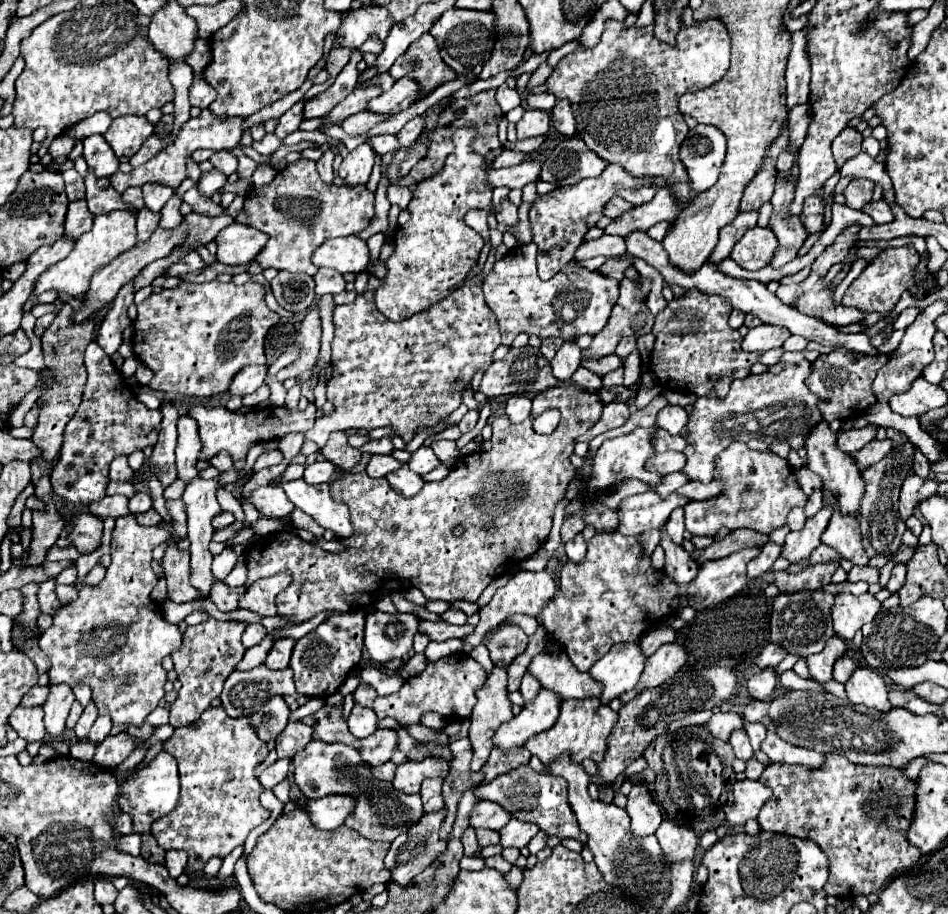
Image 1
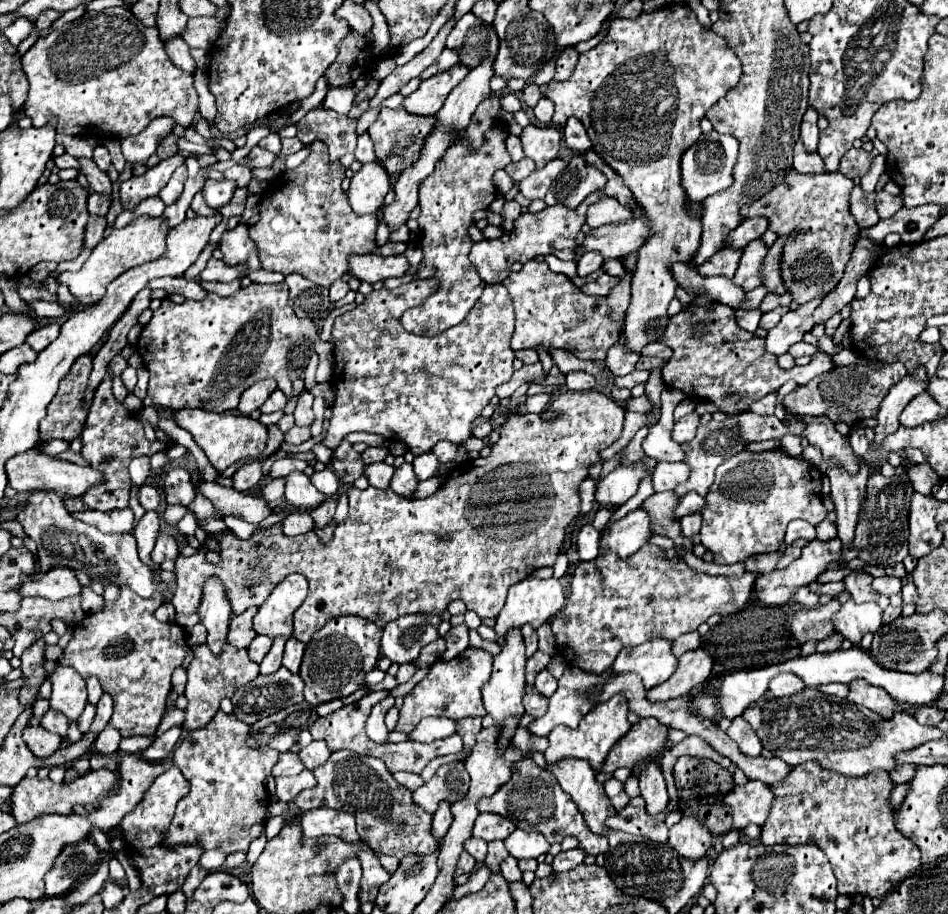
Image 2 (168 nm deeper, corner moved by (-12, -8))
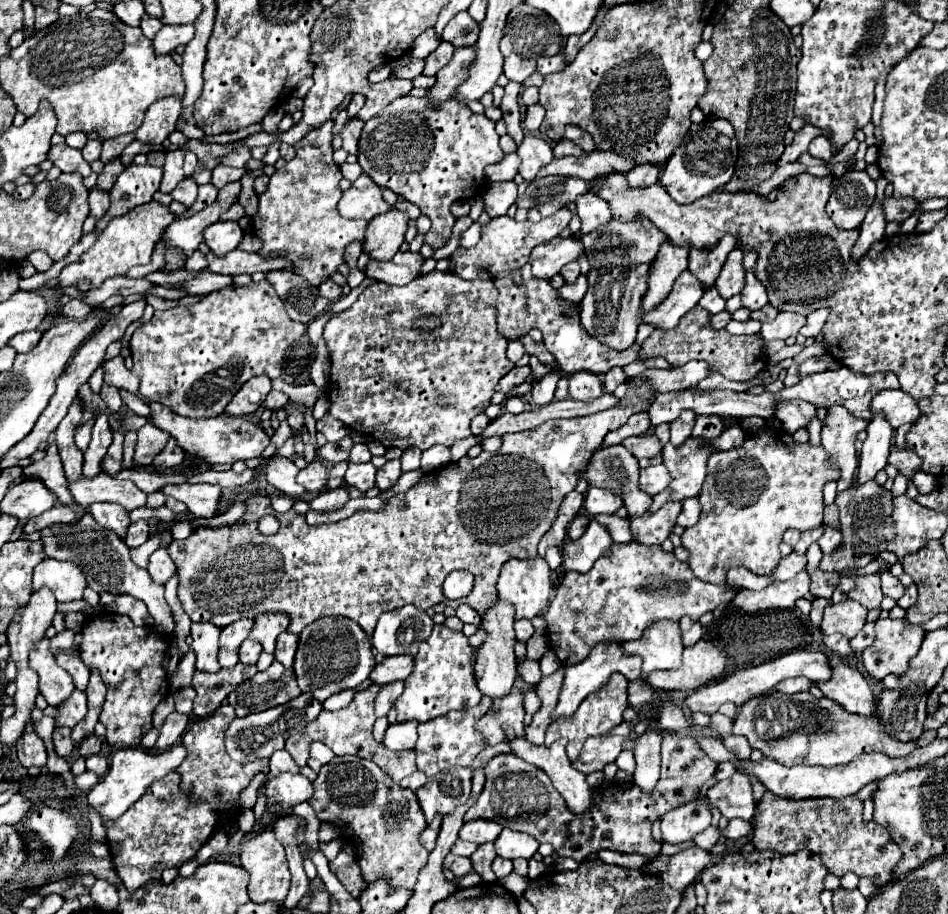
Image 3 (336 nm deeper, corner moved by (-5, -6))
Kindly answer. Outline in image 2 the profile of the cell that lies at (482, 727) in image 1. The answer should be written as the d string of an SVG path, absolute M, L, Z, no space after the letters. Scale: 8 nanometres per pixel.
M513 628L513 632L507 632L505 636L505 646L503 650L495 656L493 662L493 672L491 678L487 680L487 684L483 684L481 692L483 692L483 704L487 710L487 716L483 718L483 726L495 726L499 724L501 730L501 746L507 746L509 738L515 734L517 726L519 726L519 718L525 714L523 710L523 696L525 696L525 648L523 648L523 636L519 628Z

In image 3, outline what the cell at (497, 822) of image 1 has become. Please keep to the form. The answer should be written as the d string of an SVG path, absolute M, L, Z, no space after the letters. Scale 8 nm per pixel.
M470 820L462 826L460 834L462 840L468 842L476 842L476 844L486 844L486 842L494 842L498 838L498 834L502 832L502 826L498 822L488 822L488 820Z

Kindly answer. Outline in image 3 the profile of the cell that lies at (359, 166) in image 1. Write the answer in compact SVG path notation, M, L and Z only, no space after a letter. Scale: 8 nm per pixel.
M360 174L360 178L352 182L338 202L338 212L344 218L372 220L376 214L382 214L388 208L390 206L382 200L382 188L368 174Z

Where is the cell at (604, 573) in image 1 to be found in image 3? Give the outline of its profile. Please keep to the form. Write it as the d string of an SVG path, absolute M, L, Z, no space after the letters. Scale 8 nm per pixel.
M640 542L630 544L616 544L612 546L612 554L608 558L600 558L596 566L592 566L590 572L580 574L576 570L570 570L564 574L562 584L556 590L554 600L550 602L548 610L544 612L544 620L548 622L548 638L550 646L556 652L558 660L568 664L582 662L590 650L600 642L628 642L642 636L642 632L658 620L672 620L678 622L680 618L688 616L690 620L698 622L700 616L712 612L720 604L730 604L736 590L728 584L712 586L708 582L702 582L692 574L692 568L684 562L678 562L672 552L664 552L660 546L644 546Z

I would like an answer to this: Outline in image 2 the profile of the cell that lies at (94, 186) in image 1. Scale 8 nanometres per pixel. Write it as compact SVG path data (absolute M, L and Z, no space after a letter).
M79 158L79 170L81 170L81 174L85 174L85 178L87 178L87 182L89 182L93 192L99 192L103 196L113 194L113 184L111 184L109 176L103 170L99 170L93 160Z

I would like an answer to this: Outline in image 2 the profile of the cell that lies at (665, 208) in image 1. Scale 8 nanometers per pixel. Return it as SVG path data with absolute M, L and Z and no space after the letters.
M645 216L631 218L623 224L607 224L591 230L583 244L577 246L579 256L585 252L599 252L603 258L621 258L635 252L649 234L649 222Z

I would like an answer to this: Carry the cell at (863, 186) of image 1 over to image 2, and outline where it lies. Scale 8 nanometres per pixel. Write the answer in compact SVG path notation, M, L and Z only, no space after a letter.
M879 192L875 204L877 204L879 218L891 218L895 212L899 212L899 208L903 208L901 196L891 196L887 192Z

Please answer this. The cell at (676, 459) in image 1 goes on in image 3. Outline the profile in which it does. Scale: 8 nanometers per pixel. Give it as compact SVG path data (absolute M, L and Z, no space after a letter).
M662 464L640 470L640 486L644 492L648 492L652 496L662 492L670 482L672 482L672 476L668 474L668 470Z

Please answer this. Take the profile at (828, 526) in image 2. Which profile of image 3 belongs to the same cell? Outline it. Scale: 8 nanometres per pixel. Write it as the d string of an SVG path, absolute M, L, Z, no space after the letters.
M824 526L824 534L820 536L818 544L820 544L822 552L824 552L824 554L828 554L828 552L832 552L832 550L834 550L834 548L840 544L840 540L842 540L842 532L840 532L838 528Z

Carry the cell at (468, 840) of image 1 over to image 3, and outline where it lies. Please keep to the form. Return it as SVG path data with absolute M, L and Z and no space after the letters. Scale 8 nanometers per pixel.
M456 840L456 844L452 846L452 854L456 854L456 856L472 856L474 852L476 852L476 848L478 848L478 844L474 844L474 842L466 842L466 840Z

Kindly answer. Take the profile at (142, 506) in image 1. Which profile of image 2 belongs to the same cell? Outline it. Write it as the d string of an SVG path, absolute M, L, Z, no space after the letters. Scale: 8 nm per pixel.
M145 512L145 516L137 522L137 526L133 528L133 536L137 540L137 550L139 550L139 558L145 564L151 564L151 550L155 546L159 534L159 516L157 512Z

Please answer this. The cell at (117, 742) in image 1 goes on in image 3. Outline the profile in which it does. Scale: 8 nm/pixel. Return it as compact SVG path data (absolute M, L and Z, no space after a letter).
M172 712L166 718L166 722L162 724L162 728L160 728L160 736L158 736L158 742L156 742L156 750L166 750L172 744L176 744L180 740L180 736L184 734L186 726L188 726L188 716L178 714L178 712Z

